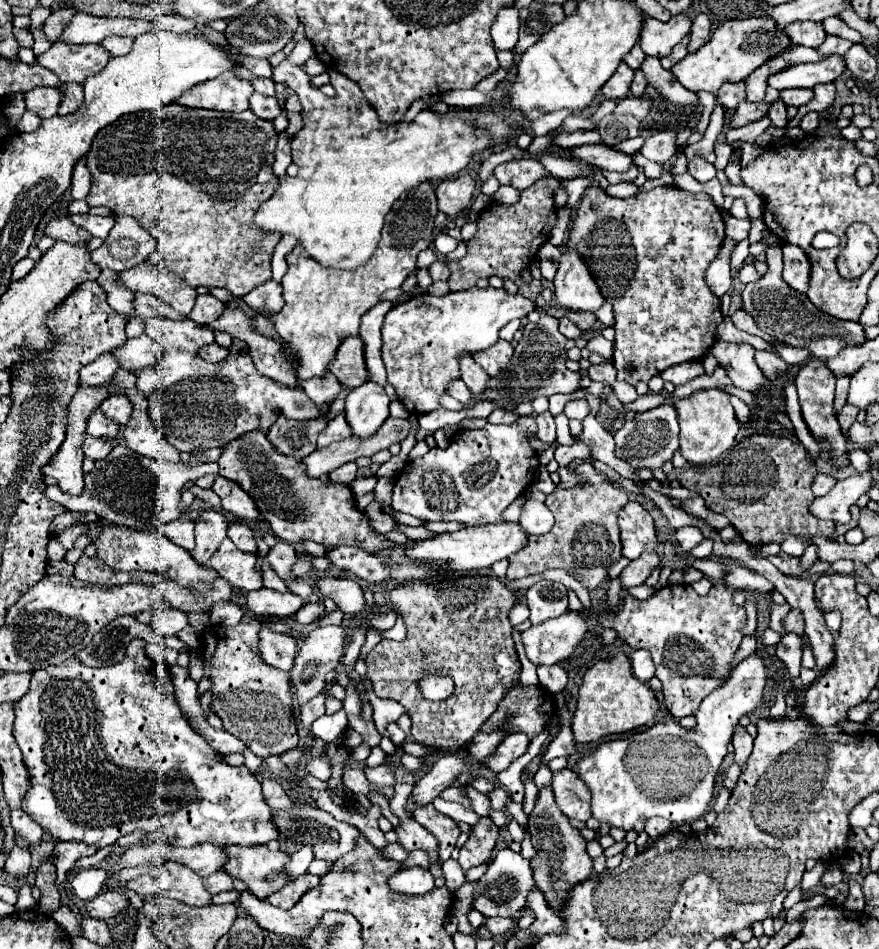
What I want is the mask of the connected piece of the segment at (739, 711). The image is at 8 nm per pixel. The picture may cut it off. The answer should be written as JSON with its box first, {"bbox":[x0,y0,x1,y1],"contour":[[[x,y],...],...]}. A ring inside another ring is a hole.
{"bbox":[576,650,768,832],"contour":[[[756,650],[734,668],[732,676],[718,688],[718,692],[712,692],[702,700],[696,728],[686,730],[674,718],[668,718],[644,732],[604,742],[592,754],[580,756],[576,762],[576,774],[592,794],[590,800],[592,816],[600,824],[610,824],[612,828],[622,828],[624,832],[634,830],[634,824],[640,818],[662,816],[674,824],[686,824],[686,822],[692,824],[694,820],[704,818],[714,800],[714,778],[718,774],[724,756],[728,754],[728,744],[734,736],[734,728],[738,726],[742,716],[752,714],[760,706],[766,684],[768,684],[768,664],[764,652]]]}

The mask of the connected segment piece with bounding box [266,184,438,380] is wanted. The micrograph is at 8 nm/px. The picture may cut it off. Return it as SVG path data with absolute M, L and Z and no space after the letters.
M422 184L408 192L408 196L402 196L396 204L398 206L392 206L392 212L386 216L376 256L372 256L364 268L352 272L328 272L326 268L320 268L316 260L304 256L300 246L286 256L288 272L282 278L284 308L276 314L266 314L266 318L274 322L274 330L284 340L282 354L298 380L314 376L324 378L342 340L358 336L360 318L380 302L380 296L388 288L400 286L416 268L418 252L430 248L434 240L434 216L438 212L432 184Z

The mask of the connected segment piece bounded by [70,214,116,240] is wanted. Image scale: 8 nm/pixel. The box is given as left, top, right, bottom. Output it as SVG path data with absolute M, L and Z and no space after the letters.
M82 214L82 216L70 216L74 224L86 228L92 236L98 236L98 238L106 238L108 232L114 228L114 218L104 218L104 216L92 216L92 214Z

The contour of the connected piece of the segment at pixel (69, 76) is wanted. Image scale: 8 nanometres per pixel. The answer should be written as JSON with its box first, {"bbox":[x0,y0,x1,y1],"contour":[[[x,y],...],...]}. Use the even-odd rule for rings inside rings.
{"bbox":[38,42,112,84],"contour":[[[54,42],[52,48],[38,58],[38,64],[54,70],[60,82],[84,84],[84,80],[98,74],[110,58],[112,54],[102,46]]]}

